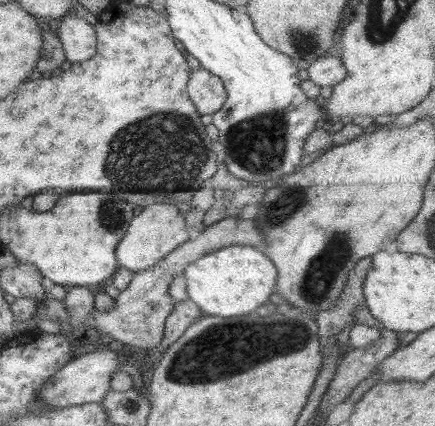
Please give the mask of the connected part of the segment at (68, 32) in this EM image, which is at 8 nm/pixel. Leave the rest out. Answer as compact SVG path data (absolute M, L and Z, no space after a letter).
M64 16L56 29L67 61L87 61L96 54L96 31L85 17Z

